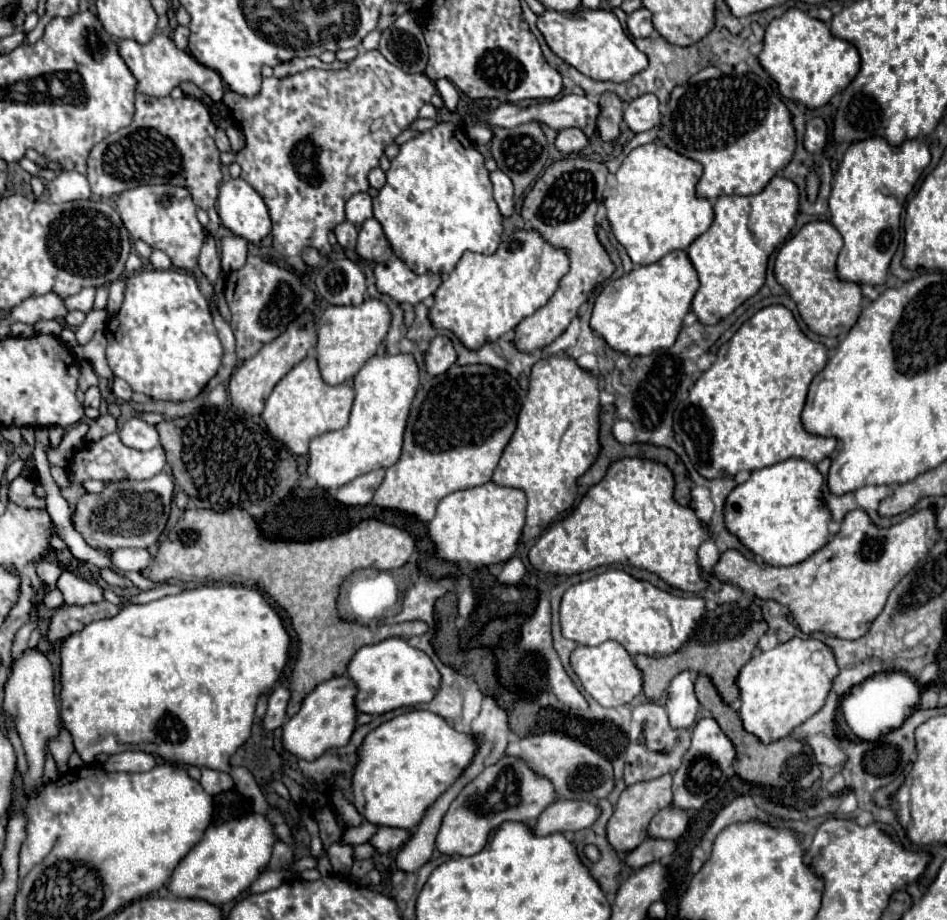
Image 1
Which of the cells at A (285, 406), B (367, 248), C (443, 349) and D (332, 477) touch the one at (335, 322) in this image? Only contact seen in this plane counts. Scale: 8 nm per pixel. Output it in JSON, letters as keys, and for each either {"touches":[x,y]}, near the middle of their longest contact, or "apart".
{"A":{"touches":[322,377]},"B":"apart","C":"apart","D":{"touches":[362,365]}}

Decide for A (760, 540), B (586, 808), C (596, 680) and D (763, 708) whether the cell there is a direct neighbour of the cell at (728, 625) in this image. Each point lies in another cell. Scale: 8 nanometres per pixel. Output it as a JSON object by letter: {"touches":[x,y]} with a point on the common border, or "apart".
{"A":"apart","B":"apart","C":{"touches":[638,670]},"D":{"touches":[737,676]}}

